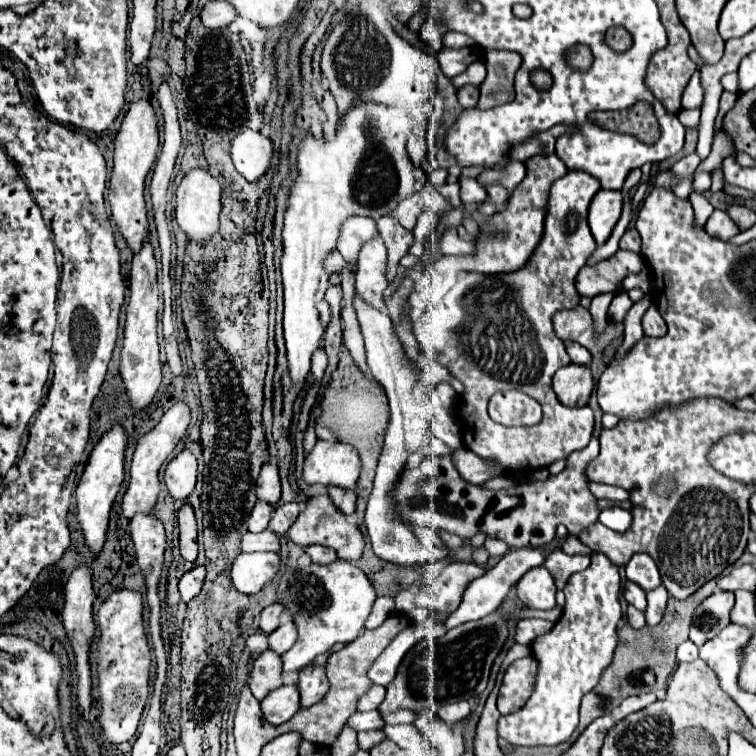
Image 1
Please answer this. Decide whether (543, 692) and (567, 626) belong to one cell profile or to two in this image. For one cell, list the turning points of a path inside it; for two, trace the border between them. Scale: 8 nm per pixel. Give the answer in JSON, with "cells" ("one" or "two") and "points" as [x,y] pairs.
{"cells":"one","points":[[542,689]]}

